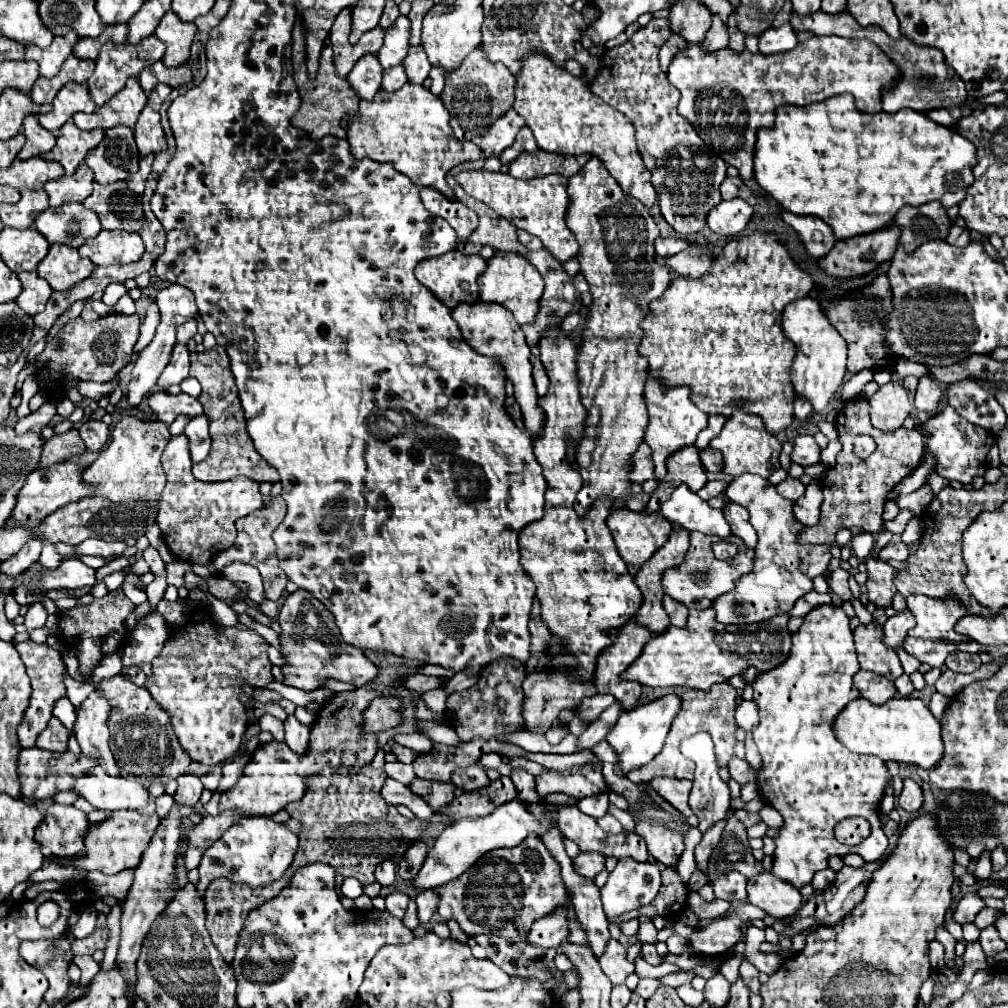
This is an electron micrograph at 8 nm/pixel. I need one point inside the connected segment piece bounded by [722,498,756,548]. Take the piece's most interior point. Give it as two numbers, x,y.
737,518

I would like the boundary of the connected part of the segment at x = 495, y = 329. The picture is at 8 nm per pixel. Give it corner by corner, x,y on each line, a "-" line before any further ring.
460,302
452,310
452,318
456,320
464,340
484,356
496,356
500,362
504,362
506,378
514,382
514,396
520,404
524,424
530,430
530,434
538,432
538,426
542,426
542,410
538,410
538,394
534,394
534,380
532,380
532,364
530,364
530,346
526,344
524,332
502,304
496,302

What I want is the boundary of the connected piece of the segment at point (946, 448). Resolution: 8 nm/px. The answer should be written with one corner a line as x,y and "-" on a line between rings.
946,406
940,414
928,418
924,424
920,424
920,430
926,434
926,450
936,458
936,472
950,480
960,484
970,484
972,478
984,476
986,472
986,456
992,448
992,434
982,430
980,426
974,426
960,418
954,408

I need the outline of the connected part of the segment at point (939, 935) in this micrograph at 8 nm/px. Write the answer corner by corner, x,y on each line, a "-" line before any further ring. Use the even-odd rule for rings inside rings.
940,926
936,930
936,940
946,948
946,962
950,962
954,958
954,944
956,944
956,940
950,936
950,932
944,926

